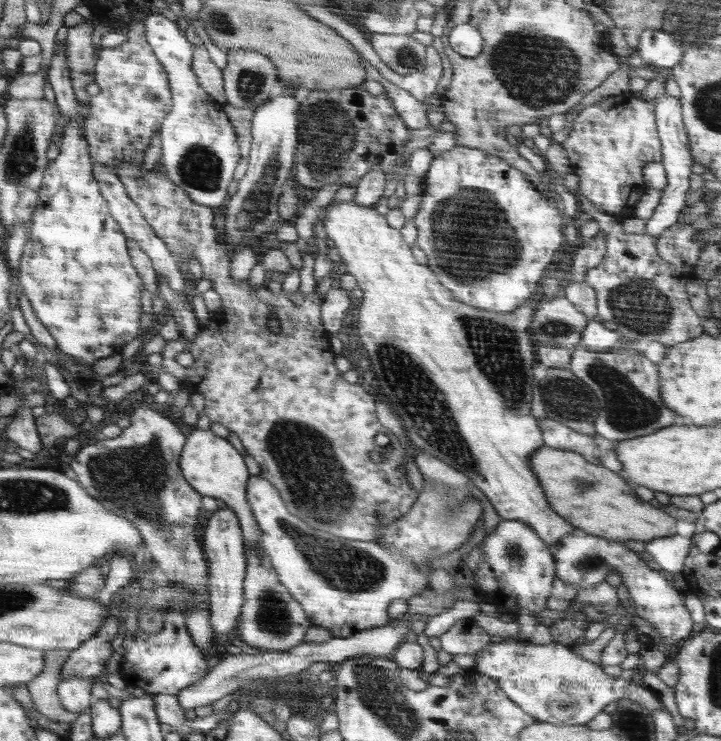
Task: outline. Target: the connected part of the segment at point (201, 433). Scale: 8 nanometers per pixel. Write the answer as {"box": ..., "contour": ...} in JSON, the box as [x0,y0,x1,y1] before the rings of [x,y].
{"box":[180,427,263,550],"contour":[[[195,427],[188,436],[187,444],[183,454],[180,455],[180,468],[183,470],[184,478],[191,484],[192,489],[200,495],[214,497],[223,500],[229,508],[234,510],[238,516],[240,528],[246,546],[252,550],[261,548],[260,540],[263,532],[256,523],[255,513],[252,512],[251,504],[247,500],[247,483],[251,478],[248,468],[244,463],[244,457],[232,446],[230,441],[216,435],[212,430],[202,430]]]}

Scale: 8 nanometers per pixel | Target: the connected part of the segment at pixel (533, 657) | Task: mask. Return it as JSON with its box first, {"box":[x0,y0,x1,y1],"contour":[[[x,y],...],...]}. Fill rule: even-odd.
{"box":[474,640,665,725],"contour":[[[522,640],[490,643],[474,654],[475,667],[496,679],[498,687],[526,714],[538,722],[552,725],[588,725],[604,707],[620,699],[631,699],[650,712],[665,706],[652,689],[636,685],[630,679],[608,676],[603,665],[594,664],[560,643],[535,644]]]}

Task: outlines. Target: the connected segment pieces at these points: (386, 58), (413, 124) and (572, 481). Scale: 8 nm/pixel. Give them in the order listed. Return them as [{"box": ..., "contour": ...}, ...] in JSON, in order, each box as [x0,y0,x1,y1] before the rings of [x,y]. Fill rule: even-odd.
[{"box":[368,33,426,75],"contour":[[[373,33],[368,41],[380,60],[398,74],[411,75],[426,68],[426,47],[412,34]]]},{"box":[360,55,430,129],"contour":[[[360,55],[360,61],[366,69],[366,78],[376,79],[386,87],[386,95],[391,96],[395,100],[396,112],[403,117],[410,128],[421,129],[430,127],[427,113],[424,111],[423,104],[416,100],[407,90],[392,84],[388,79],[384,78],[374,66]]]},{"box":[530,445,676,543],"contour":[[[545,445],[535,454],[532,454],[530,464],[532,471],[536,472],[540,484],[544,486],[546,499],[548,499],[548,503],[550,503],[554,512],[560,514],[570,524],[576,524],[576,528],[582,528],[588,534],[600,536],[600,538],[606,538],[606,540],[612,540],[612,542],[626,542],[630,538],[630,540],[644,543],[655,538],[664,538],[676,534],[676,520],[672,516],[668,516],[666,510],[662,512],[660,507],[654,508],[654,506],[650,506],[649,502],[642,502],[634,488],[624,480],[622,475],[605,468],[601,464],[595,465],[580,452],[558,450]]]}]

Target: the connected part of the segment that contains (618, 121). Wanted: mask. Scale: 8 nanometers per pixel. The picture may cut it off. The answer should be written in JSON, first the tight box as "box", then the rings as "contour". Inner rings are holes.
{"box":[561,90,663,221],"contour":[[[630,90],[600,99],[578,113],[572,130],[561,145],[566,151],[572,172],[580,178],[578,192],[592,201],[594,207],[616,216],[619,221],[624,218],[630,219],[631,216],[634,217],[639,200],[648,191],[642,169],[648,162],[663,159],[662,141],[659,139],[658,122],[655,120],[654,100],[644,101]]]}

